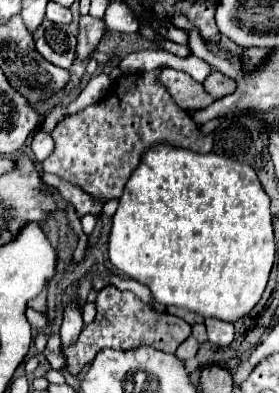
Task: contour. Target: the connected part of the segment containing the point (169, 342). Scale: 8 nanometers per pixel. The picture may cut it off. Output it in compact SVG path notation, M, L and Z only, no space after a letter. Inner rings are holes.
M108 285L98 293L96 311L96 319L82 329L78 343L74 343L72 347L62 347L70 373L78 373L104 347L126 351L136 349L140 345L150 345L166 353L174 353L176 347L190 337L190 325L184 319L168 313L158 313L150 309L150 305L142 303L132 291L120 291L114 285Z

